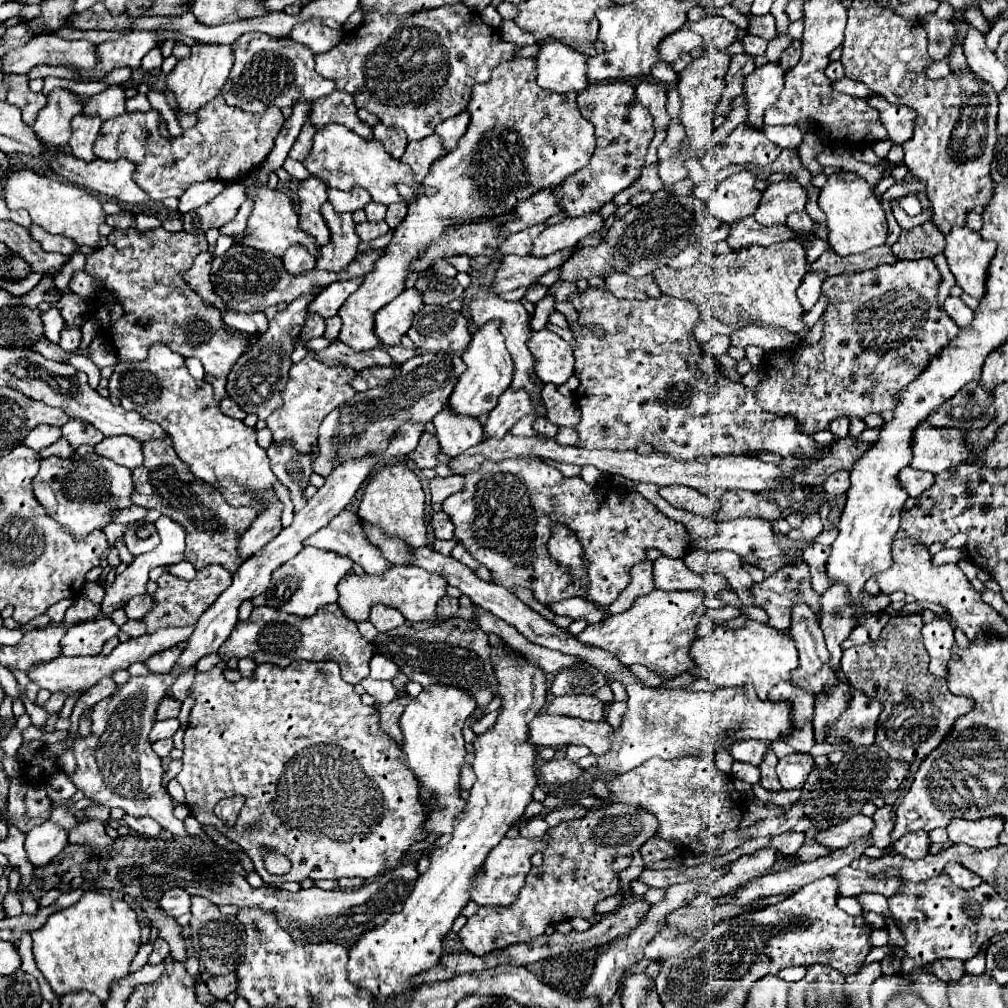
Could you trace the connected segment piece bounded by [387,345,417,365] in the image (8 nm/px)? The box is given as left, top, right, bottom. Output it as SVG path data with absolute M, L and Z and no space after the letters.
M391 347L391 349L387 349L387 353L391 355L391 359L393 359L393 363L395 365L401 365L401 363L405 363L407 359L411 359L411 357L415 357L417 355L417 351L415 349L405 349L405 347Z

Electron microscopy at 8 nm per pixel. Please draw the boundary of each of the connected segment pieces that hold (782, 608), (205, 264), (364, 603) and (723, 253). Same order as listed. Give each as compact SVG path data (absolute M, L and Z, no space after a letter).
M793 561L791 565L781 567L777 573L767 577L761 583L755 583L751 587L751 593L755 597L755 605L763 607L769 615L767 623L773 625L779 631L787 631L791 627L791 603L807 603L815 613L819 613L819 599L821 595L813 591L811 587L811 577L809 577L809 567L805 561Z
M201 253L197 255L197 259L193 261L191 269L183 275L183 279L191 285L191 289L203 297L205 303L209 303L211 307L219 309L221 313L225 311L223 303L221 303L221 297L215 295L213 287L211 287L211 281L209 281L209 269L211 269L211 255L209 253Z
M389 567L381 575L355 575L351 573L349 577L341 579L339 585L339 607L345 613L347 619L359 623L359 621L369 621L369 611L375 605L385 605L393 607L403 613L407 621L433 621L435 619L435 607L441 597L445 597L447 581L439 575L431 575L429 571L423 571L419 567Z
M725 241L711 245L693 267L671 269L661 267L653 271L653 279L663 295L687 299L695 303L701 315L713 315L725 325L775 325L789 333L805 331L803 307L795 295L801 285L801 277L807 273L807 257L797 241L777 243L771 247L751 245L741 251L733 251Z

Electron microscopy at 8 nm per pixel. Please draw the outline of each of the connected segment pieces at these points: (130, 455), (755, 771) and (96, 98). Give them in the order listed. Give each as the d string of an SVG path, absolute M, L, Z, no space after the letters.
M105 437L101 443L95 445L95 453L101 457L107 457L115 461L117 465L123 465L127 469L139 467L143 463L141 443L131 437Z
M733 763L733 777L749 783L749 785L755 785L759 783L761 775L759 775L759 767L755 765L749 765L749 763Z
M109 85L103 93L91 95L85 103L85 115L101 115L103 121L111 117L119 117L125 111L125 91L121 85Z

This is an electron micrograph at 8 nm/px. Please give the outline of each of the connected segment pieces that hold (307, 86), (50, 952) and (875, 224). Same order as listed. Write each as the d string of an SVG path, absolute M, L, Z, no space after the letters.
M245 33L231 45L231 49L235 55L233 69L219 91L219 95L231 107L239 107L247 113L261 113L271 105L283 109L299 101L311 103L335 91L335 83L317 75L311 49L299 47L299 43L289 37L273 39L267 35L255 37L255 33Z
M91 891L83 893L83 897L75 905L51 913L45 927L33 931L31 937L33 937L33 955L37 967L45 975L55 993L71 993L85 989L97 995L101 1001L107 1001L111 983L129 973L131 959L139 949L139 923L137 923L137 913L131 909L127 901Z
M841 171L827 177L827 183L819 191L819 209L825 213L827 241L837 255L863 253L871 247L883 245L887 239L887 221L885 211L881 209L879 199L873 193L873 187L861 179L857 173Z

